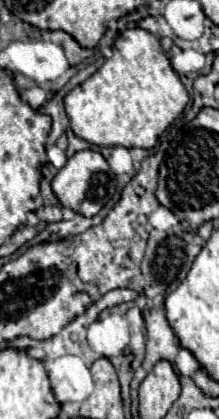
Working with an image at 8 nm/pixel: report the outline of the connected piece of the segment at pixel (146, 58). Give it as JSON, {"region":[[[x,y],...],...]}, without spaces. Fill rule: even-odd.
{"region":[[[135,27],[119,35],[113,57],[65,97],[65,111],[73,133],[91,145],[151,149],[159,135],[183,113],[187,101],[187,89],[161,49],[159,37]]]}

